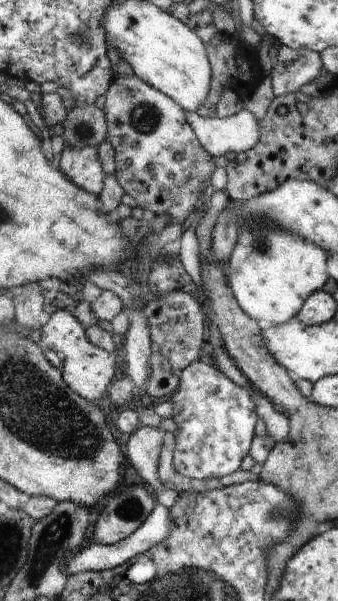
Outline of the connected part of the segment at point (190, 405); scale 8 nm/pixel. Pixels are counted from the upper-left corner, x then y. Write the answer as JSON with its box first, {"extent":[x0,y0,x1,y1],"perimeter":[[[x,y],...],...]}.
{"extent":[171,359,257,478],"perimeter":[[[195,359],[180,374],[180,383],[177,390],[171,396],[174,406],[173,420],[177,425],[174,434],[174,453],[172,456],[174,469],[184,477],[199,478],[221,478],[235,470],[239,470],[241,461],[247,454],[253,440],[253,428],[257,424],[255,414],[255,403],[252,392],[241,388],[230,378],[227,378],[217,367]]]}

